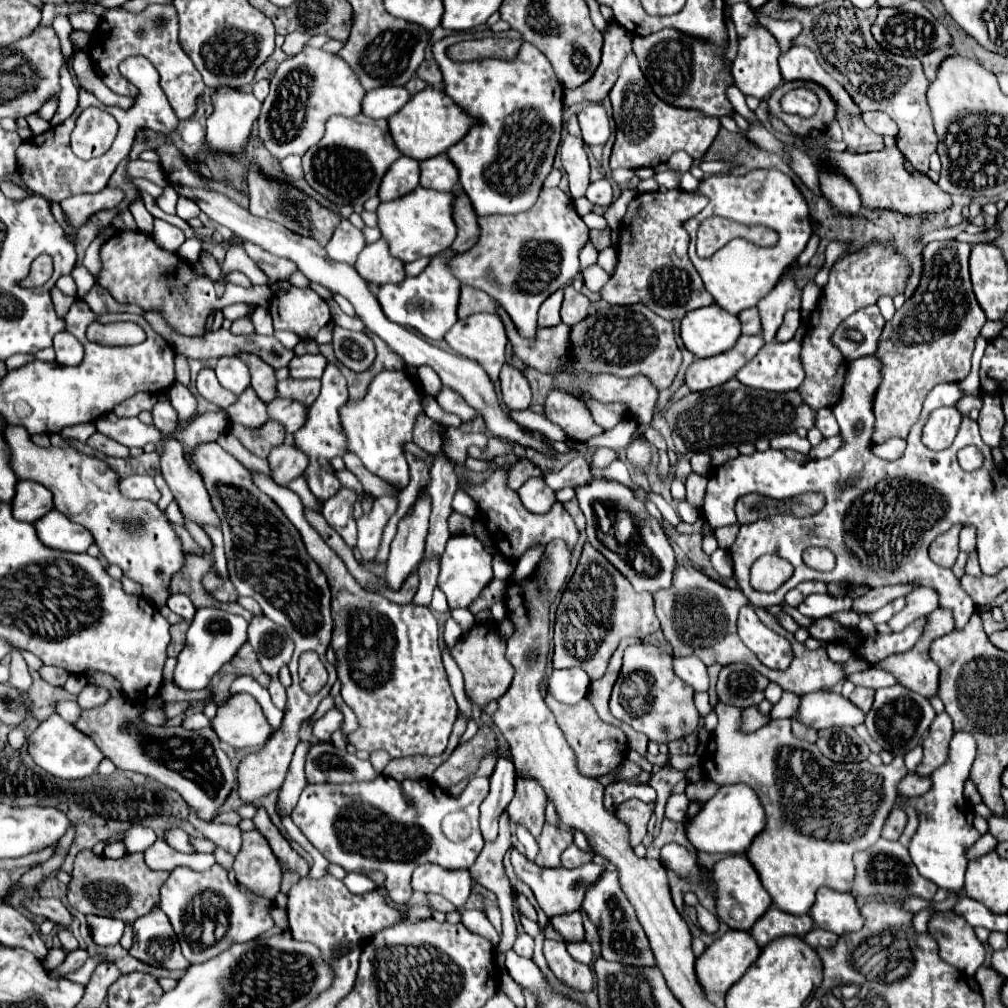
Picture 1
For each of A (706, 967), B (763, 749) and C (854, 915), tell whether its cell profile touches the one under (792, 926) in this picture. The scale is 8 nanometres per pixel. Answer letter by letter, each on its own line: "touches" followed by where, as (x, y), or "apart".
A: touches (754, 939)
B: touches (788, 912)
C: touches (812, 918)

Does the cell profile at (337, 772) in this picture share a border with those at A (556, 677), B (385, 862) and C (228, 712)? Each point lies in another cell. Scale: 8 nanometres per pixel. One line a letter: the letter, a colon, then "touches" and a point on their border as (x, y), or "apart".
A: apart
B: touches (345, 782)
C: apart

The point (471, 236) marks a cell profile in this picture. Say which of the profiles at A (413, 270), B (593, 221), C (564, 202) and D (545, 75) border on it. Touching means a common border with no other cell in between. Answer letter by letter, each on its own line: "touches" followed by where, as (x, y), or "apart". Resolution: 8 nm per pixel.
A: apart
B: apart
C: touches (478, 239)
D: touches (469, 199)

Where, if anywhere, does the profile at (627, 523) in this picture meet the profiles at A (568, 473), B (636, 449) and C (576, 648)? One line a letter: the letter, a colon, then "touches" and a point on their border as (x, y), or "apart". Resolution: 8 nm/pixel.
A: touches (584, 483)
B: apart
C: touches (617, 569)

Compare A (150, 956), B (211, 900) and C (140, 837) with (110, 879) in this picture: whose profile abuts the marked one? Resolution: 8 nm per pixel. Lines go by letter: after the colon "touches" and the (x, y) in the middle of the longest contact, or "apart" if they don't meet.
A: touches (145, 914)
B: touches (159, 889)
C: touches (135, 852)

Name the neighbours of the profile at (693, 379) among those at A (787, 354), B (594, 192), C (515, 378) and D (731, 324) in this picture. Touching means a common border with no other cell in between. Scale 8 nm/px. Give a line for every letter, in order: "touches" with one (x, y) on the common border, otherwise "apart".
A: touches (750, 360)
B: apart
C: apart
D: touches (721, 352)

